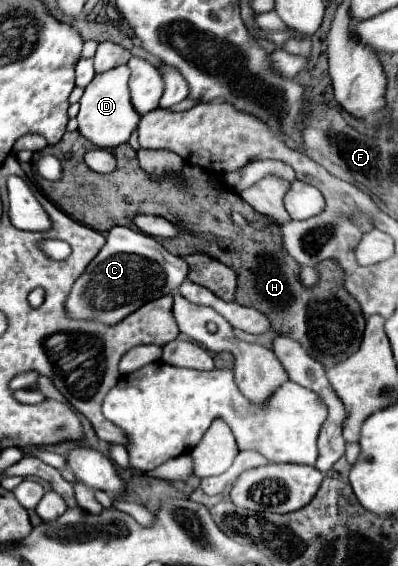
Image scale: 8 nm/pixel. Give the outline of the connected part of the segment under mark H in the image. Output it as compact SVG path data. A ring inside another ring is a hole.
M65 132L59 144L47 146L43 150L61 160L63 176L57 182L49 182L39 176L35 166L41 158L41 152L33 154L31 164L35 180L39 182L43 194L65 214L97 232L107 232L113 226L135 228L133 218L137 214L163 214L179 228L179 234L175 238L161 242L167 250L179 256L187 256L187 252L215 256L215 252L219 250L219 262L223 262L237 274L235 302L241 306L253 306L263 312L277 334L285 334L297 340L305 348L305 352L319 360L323 366L333 366L359 350L365 330L365 316L359 304L353 302L349 292L345 292L345 288L341 286L341 268L335 266L335 262L323 262L321 282L315 288L307 288L299 280L299 264L293 258L289 262L289 254L281 246L277 224L263 222L263 230L257 230L253 226L235 226L231 222L231 212L239 212L247 220L257 220L259 214L233 190L213 188L209 184L207 172L199 166L185 166L187 188L183 190L181 182L173 178L167 178L163 182L151 180L139 168L137 152L129 144L113 150L117 158L117 170L113 174L97 174L89 170L87 164L83 164L83 156L87 150L93 150L93 144L89 144L79 132ZM211 238L219 238L219 246L213 244Z

